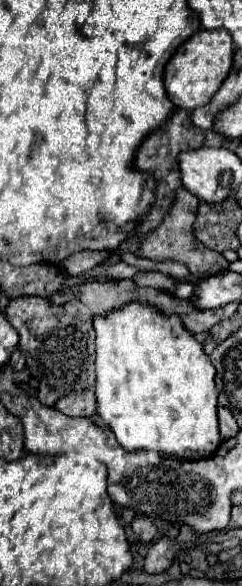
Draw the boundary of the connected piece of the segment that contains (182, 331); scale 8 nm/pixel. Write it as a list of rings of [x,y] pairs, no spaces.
[[[127,305],[109,317],[97,317],[97,411],[103,421],[115,433],[119,445],[127,451],[151,449],[157,453],[175,455],[181,459],[207,459],[219,445],[217,416],[218,389],[215,385],[215,369],[209,357],[203,353],[201,343],[183,327],[177,315],[163,317],[153,313],[149,305]]]

